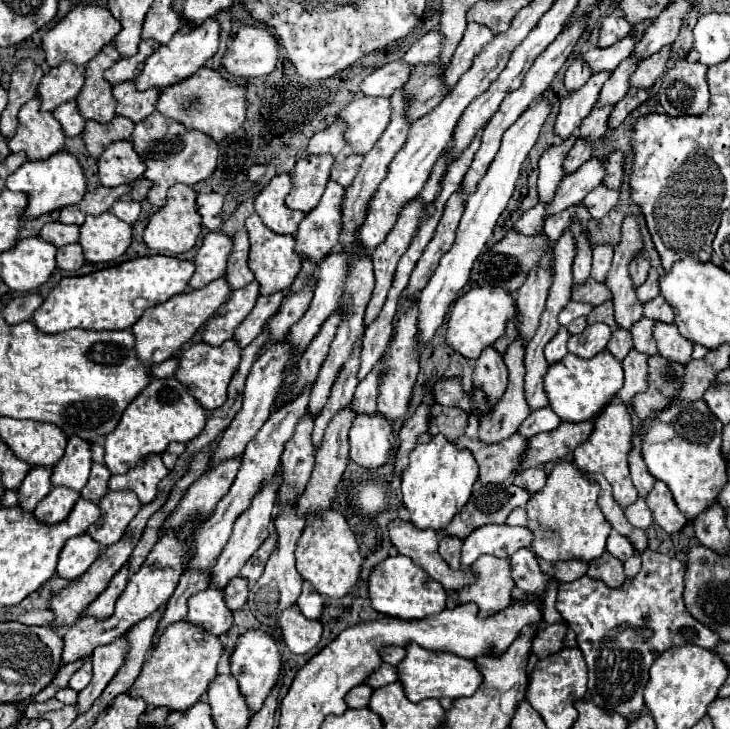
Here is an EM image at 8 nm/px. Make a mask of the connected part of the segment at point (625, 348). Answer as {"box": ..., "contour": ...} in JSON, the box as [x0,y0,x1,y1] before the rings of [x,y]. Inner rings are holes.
{"box":[608,329,632,359],"contour":[[[614,329],[612,331],[612,337],[608,341],[608,349],[618,357],[618,359],[624,359],[628,355],[628,351],[632,349],[632,335],[628,329]]]}

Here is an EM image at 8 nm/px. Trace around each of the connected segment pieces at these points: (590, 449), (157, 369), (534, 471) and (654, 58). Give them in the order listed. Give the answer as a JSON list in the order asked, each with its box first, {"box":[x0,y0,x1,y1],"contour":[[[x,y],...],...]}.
[{"box":[574,397,638,507],"contour":[[[620,397],[612,399],[604,407],[604,411],[596,417],[594,425],[596,425],[596,429],[592,431],[590,439],[586,443],[582,443],[580,447],[576,447],[574,461],[580,471],[602,473],[606,477],[606,481],[612,485],[616,503],[620,507],[628,507],[638,499],[638,491],[634,489],[630,475],[628,475],[628,453],[632,447],[632,417],[630,417],[626,405],[622,403],[622,399]]]},{"box":[152,357,178,377],"contour":[[[172,357],[160,365],[154,365],[152,371],[154,371],[154,377],[170,377],[176,373],[176,369],[178,369],[178,357]]]},{"box":[514,467,546,493],"contour":[[[530,467],[530,469],[520,471],[520,473],[516,475],[514,483],[516,483],[518,487],[530,491],[530,493],[536,493],[536,491],[540,491],[540,489],[546,485],[546,473],[544,473],[544,469],[540,469],[540,467]]]},{"box":[630,45,672,87],"contour":[[[666,45],[658,53],[650,55],[648,59],[644,59],[638,65],[638,69],[634,71],[634,75],[630,77],[630,85],[632,87],[650,87],[650,85],[654,85],[654,81],[668,67],[670,59],[672,59],[672,45]]]}]

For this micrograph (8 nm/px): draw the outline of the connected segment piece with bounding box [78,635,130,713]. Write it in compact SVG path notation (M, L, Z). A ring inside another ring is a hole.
M126 635L114 639L108 645L100 645L100 647L94 649L94 653L92 653L94 677L92 677L90 685L78 695L80 713L84 713L92 707L92 703L98 699L98 695L104 691L104 687L110 683L110 679L122 667L128 651L130 651L130 643L128 643Z

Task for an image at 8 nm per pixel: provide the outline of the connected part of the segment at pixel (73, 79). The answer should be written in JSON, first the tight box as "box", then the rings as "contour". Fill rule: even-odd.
{"box":[40,61,86,111],"contour":[[[66,61],[58,67],[52,67],[40,81],[40,107],[42,111],[54,111],[60,103],[76,99],[86,81],[84,67],[76,67]]]}

